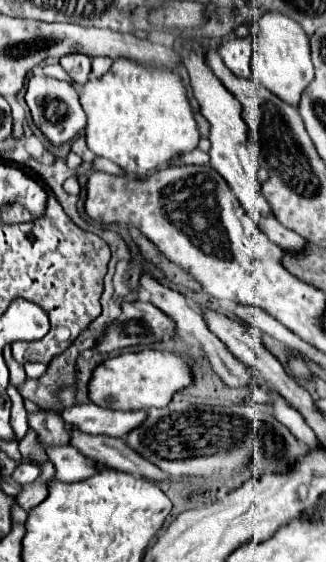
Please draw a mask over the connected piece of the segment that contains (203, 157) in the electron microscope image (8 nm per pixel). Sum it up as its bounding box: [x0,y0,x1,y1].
[173,149,209,165]

